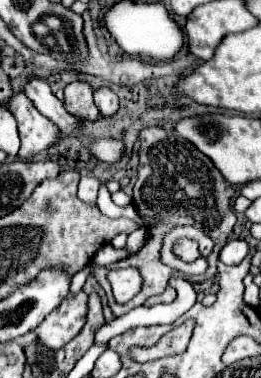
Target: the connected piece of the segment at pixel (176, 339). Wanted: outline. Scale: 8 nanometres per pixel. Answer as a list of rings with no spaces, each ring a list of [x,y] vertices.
[[[187,319],[183,325],[171,329],[169,333],[165,333],[165,339],[161,339],[157,345],[153,347],[133,347],[131,355],[135,361],[151,361],[157,357],[169,357],[169,355],[179,355],[187,349],[187,343],[191,339],[195,321]]]

